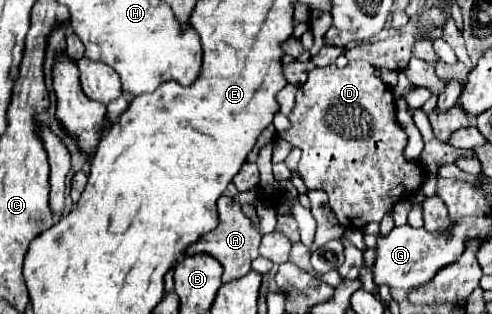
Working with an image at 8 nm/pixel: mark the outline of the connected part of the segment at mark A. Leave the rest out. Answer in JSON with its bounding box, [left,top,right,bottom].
[184,197,262,283]

